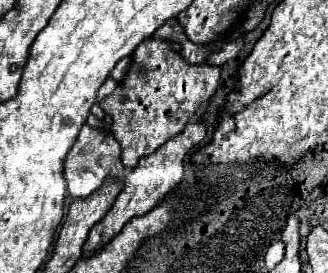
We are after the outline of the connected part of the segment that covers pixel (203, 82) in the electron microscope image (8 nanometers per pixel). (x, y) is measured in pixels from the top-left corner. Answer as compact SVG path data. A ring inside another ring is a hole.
M144 41L134 51L134 61L116 91L100 103L104 113L112 117L112 133L122 145L124 167L132 169L138 159L154 153L168 139L176 137L200 105L214 95L218 79L220 67L208 63L190 65L170 49L168 41Z

